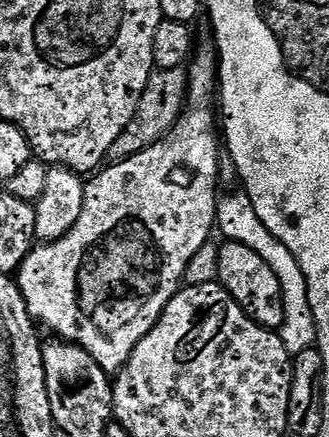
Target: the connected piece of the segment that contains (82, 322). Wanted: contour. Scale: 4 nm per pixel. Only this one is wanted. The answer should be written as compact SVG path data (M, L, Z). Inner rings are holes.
M211 46L208 47L202 48L201 51L199 48L187 64L188 98L184 110L180 113L180 119L175 125L157 143L142 149L142 153L134 153L134 157L130 157L121 163L105 166L99 173L93 174L85 182L82 217L78 217L74 229L70 229L70 233L66 233L66 237L62 237L56 243L40 243L33 246L32 252L24 259L24 264L20 266L18 272L20 292L26 301L28 312L32 314L33 320L41 328L49 327L56 334L53 336L69 343L74 343L86 353L90 353L92 360L102 370L109 373L119 372L127 364L128 360L132 358L132 354L136 351L136 346L143 341L146 333L150 333L150 329L154 329L154 325L160 320L162 313L168 308L172 298L179 293L184 282L184 274L191 263L191 258L204 245L210 242L214 235L216 204L218 202L216 183L218 184L220 179L220 165L222 162L220 147L222 148L222 143L218 138L218 115L216 119L215 113L212 112L212 103L214 107L218 99L218 55Z

